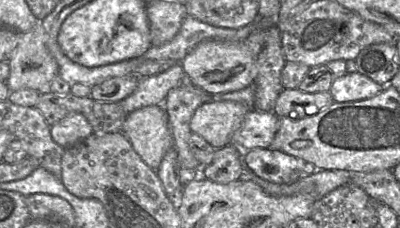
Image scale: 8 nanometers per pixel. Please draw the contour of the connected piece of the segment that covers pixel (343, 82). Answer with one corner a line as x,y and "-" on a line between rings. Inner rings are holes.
347,72
335,78
330,93
335,102
369,99
383,91
384,87
359,72

